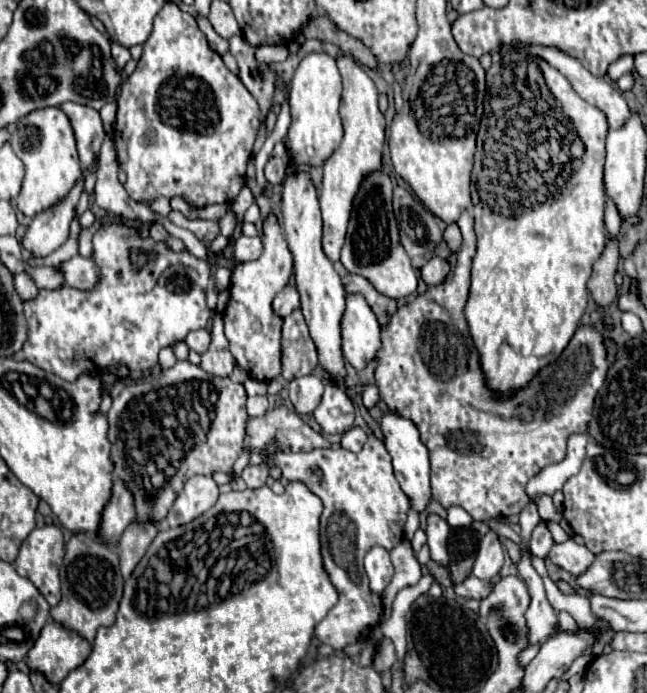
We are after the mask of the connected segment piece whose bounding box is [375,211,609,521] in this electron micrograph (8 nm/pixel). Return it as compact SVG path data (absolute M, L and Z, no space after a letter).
M463 211L461 219L457 221L463 233L463 247L457 255L457 267L451 281L439 287L429 287L425 293L407 301L393 313L393 319L381 327L381 349L377 351L375 383L387 407L399 415L405 415L417 425L421 441L429 449L433 499L437 499L445 509L463 505L473 521L487 521L501 513L505 517L519 515L529 501L525 495L527 481L545 465L565 457L567 437L571 433L587 429L595 395L605 381L609 361L603 335L593 325L581 325L561 357L541 369L527 389L507 399L507 403L491 401L489 389L485 387L485 379L479 369L479 355L473 347L467 321L463 317L463 307L469 293L469 269L475 255L473 223L471 211Z

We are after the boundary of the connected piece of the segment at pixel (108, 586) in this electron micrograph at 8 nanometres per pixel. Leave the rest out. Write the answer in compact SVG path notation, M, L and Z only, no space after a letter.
M75 533L65 551L65 561L61 565L61 593L63 599L51 609L51 617L63 627L77 631L89 643L101 625L113 625L123 595L123 575L119 569L117 553L105 543L97 543L87 533Z

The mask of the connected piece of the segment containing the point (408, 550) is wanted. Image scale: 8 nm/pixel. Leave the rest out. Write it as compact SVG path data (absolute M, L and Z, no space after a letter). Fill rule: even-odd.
M404 540L391 550L390 557L395 572L382 598L382 603L385 605L383 617L391 615L392 604L397 593L404 587L416 585L422 577L420 563L409 541Z

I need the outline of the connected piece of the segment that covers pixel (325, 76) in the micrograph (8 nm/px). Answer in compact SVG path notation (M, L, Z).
M311 53L307 55L293 79L289 91L289 105L291 105L291 127L285 139L285 147L291 151L297 165L311 163L321 165L331 157L343 137L341 117L339 117L339 99L341 99L341 75L337 69L337 61L327 53Z

